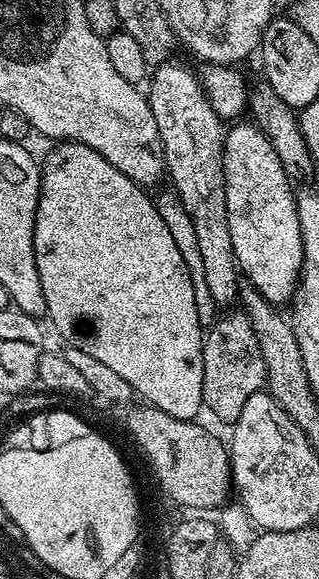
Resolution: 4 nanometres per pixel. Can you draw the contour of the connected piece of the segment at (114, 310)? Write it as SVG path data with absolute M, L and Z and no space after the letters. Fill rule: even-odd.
M57 141L56 146L48 155L42 158L42 173L40 176L40 199L36 209L36 223L34 224L34 260L38 264L38 280L42 280L42 296L46 296L47 321L52 321L56 325L56 330L71 345L77 346L82 352L106 364L137 395L140 394L145 403L149 406L157 406L166 416L174 416L178 420L187 422L199 419L204 406L202 392L203 378L203 346L205 339L205 327L200 327L202 312L198 304L194 304L194 284L190 284L190 272L186 268L186 260L182 260L182 252L178 252L166 224L162 221L162 216L158 216L158 207L150 197L149 191L145 187L139 186L130 176L118 172L102 152L94 152L81 142Z

